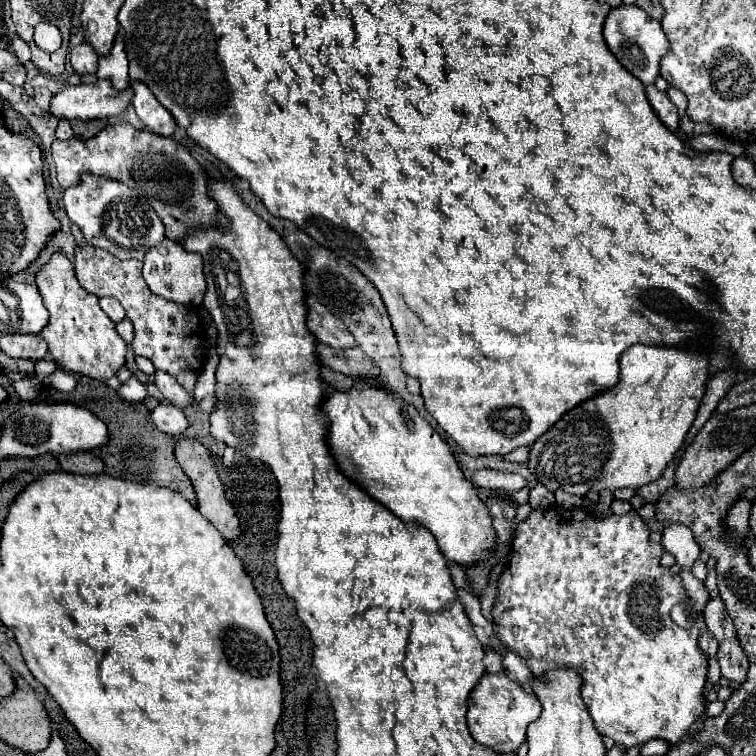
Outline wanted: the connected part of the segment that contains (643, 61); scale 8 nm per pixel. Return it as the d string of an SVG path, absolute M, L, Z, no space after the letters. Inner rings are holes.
M622 4L618 8L612 8L604 22L604 40L610 52L620 60L620 64L644 86L654 84L654 80L660 76L660 60L662 56L666 56L666 52L670 52L670 42L666 40L660 22L650 18L638 6Z

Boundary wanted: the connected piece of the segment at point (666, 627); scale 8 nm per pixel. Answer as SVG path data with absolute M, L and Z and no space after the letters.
M556 506L556 508L548 508L548 510L532 510L530 516L518 524L516 538L512 542L514 552L510 556L508 568L500 576L500 594L498 594L494 610L492 610L500 640L504 642L506 648L518 652L526 660L526 664L534 676L542 676L544 672L554 670L554 668L572 668L584 678L582 700L586 702L586 706L590 710L596 730L600 732L600 736L608 736L614 742L624 744L626 748L642 746L654 738L666 740L666 742L670 742L670 746L682 742L684 734L690 730L690 726L694 722L700 720L700 716L704 712L704 688L706 688L706 680L708 680L708 676L706 676L708 660L706 660L704 652L698 648L698 638L702 634L704 624L702 624L702 620L694 620L696 624L692 624L688 630L684 630L670 618L670 610L678 602L686 600L686 590L682 586L680 576L674 576L668 568L664 568L660 564L664 548L662 548L662 544L650 544L648 534L650 534L650 528L642 522L642 518L634 510L630 514L610 516L606 520L596 520L580 508L564 510L564 508Z

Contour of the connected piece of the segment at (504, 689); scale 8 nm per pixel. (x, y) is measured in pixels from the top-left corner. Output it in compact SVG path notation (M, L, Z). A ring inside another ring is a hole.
M504 672L484 674L468 698L468 728L476 742L492 748L498 754L516 752L526 742L526 730L542 712L542 704L534 692L526 692L518 682L512 682Z

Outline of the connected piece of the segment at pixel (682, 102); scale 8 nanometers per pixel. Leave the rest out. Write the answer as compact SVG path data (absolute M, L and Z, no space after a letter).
M670 87L666 91L671 102L676 105L680 117L686 116L687 98L679 89Z

